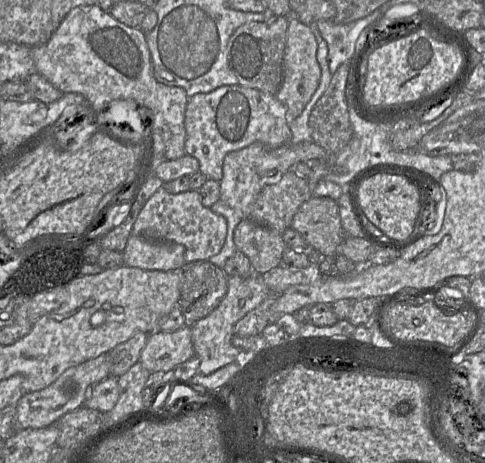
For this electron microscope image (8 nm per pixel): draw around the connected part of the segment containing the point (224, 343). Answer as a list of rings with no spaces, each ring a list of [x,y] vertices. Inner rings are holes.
[[[255,273],[247,278],[240,276],[228,277],[227,293],[218,306],[206,317],[191,326],[195,355],[200,358],[199,373],[209,375],[235,362],[239,354],[238,349],[232,344],[236,323],[247,313],[258,307],[270,294],[270,289],[264,283],[262,274]]]

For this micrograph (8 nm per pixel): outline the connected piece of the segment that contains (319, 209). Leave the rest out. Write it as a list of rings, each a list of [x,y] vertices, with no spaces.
[[[312,196],[295,213],[291,228],[325,256],[335,256],[345,238],[337,201]]]

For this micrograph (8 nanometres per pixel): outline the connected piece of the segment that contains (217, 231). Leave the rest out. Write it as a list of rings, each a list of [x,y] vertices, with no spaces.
[[[164,187],[159,188],[141,209],[132,229],[132,235],[154,241],[166,241],[185,247],[186,263],[208,260],[222,249],[226,234],[226,219],[211,208],[205,207],[196,190],[171,194]]]

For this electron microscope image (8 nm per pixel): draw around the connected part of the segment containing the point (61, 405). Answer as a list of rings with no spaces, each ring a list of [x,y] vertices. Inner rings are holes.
[[[110,353],[85,361],[68,368],[60,377],[46,388],[24,394],[14,403],[16,413],[13,433],[25,429],[39,429],[54,425],[65,414],[81,407],[86,400],[86,389],[110,376]]]

